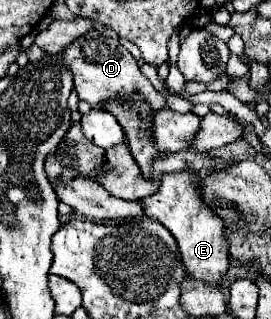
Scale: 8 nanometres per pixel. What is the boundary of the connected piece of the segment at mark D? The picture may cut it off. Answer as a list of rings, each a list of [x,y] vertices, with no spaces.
[[[91,30],[89,34],[77,38],[69,48],[63,50],[63,58],[67,62],[67,68],[73,72],[77,96],[81,100],[89,102],[91,106],[103,104],[111,98],[123,100],[131,94],[143,94],[143,98],[147,98],[147,104],[151,106],[151,110],[159,112],[161,108],[165,108],[165,96],[175,94],[175,90],[171,90],[171,88],[167,88],[165,94],[157,92],[153,88],[153,84],[141,74],[137,60],[131,56],[131,52],[117,38],[107,38],[97,30]]]

